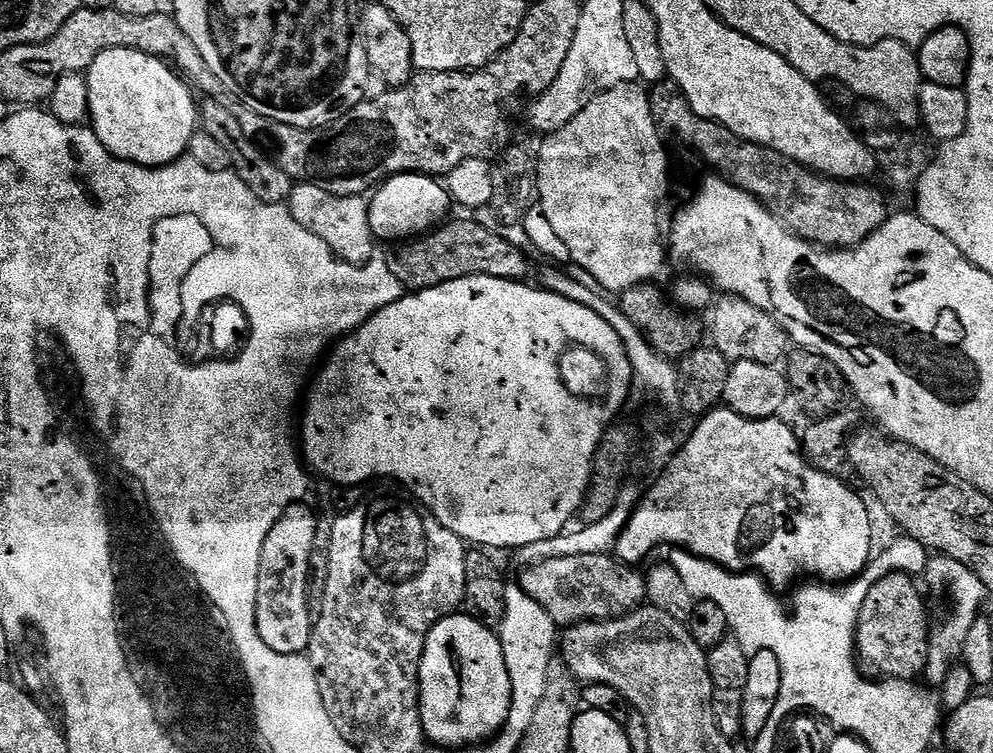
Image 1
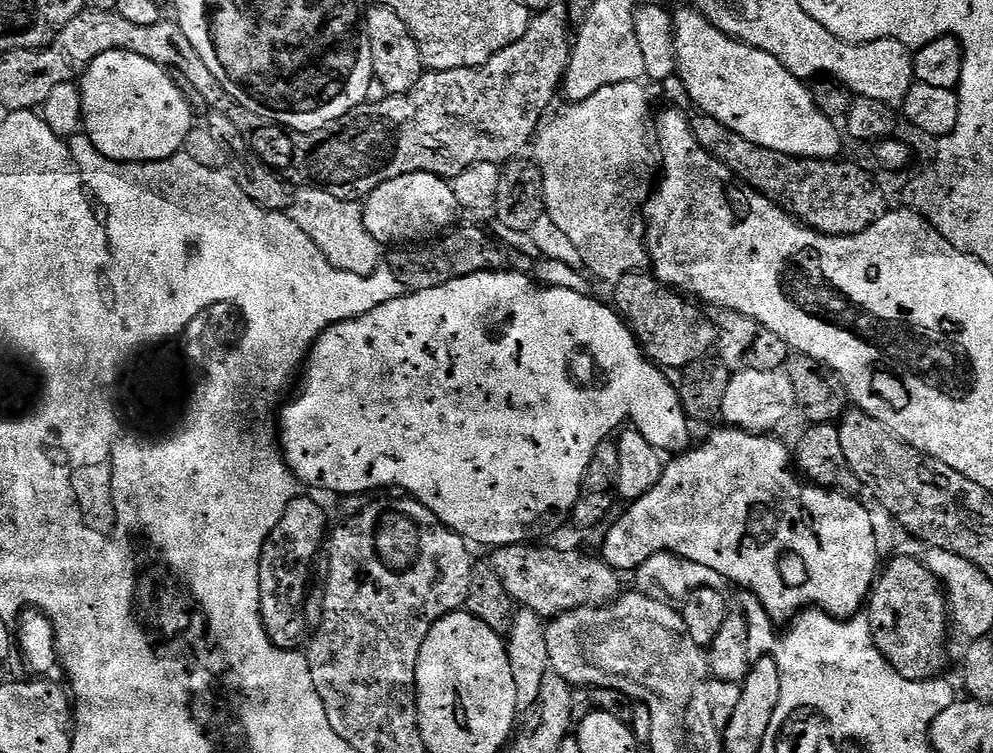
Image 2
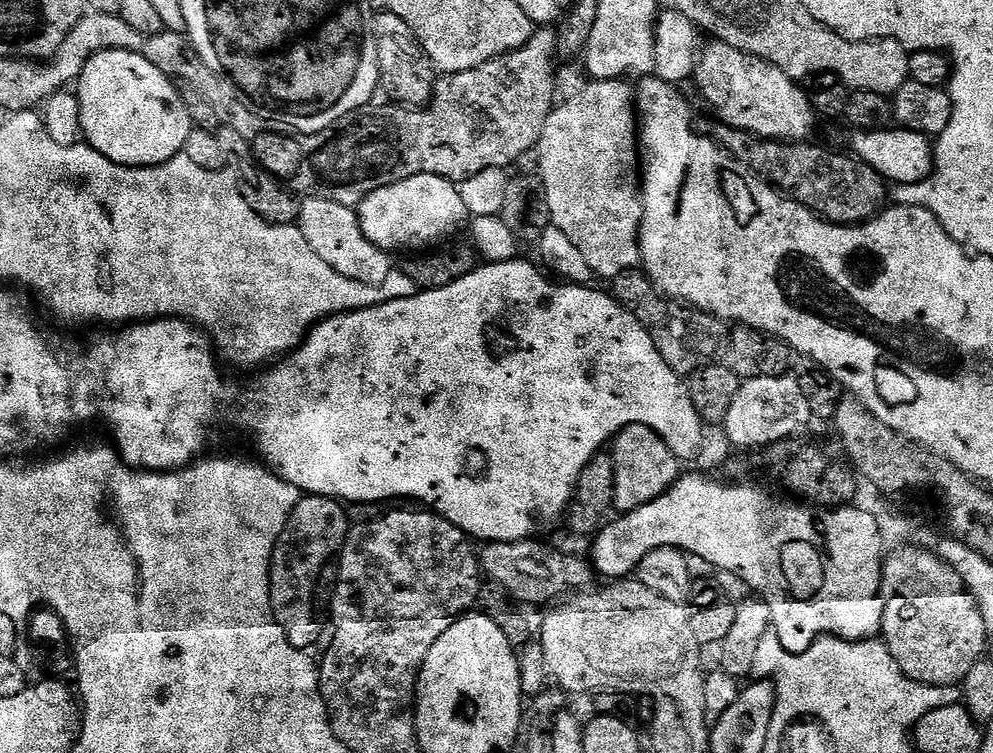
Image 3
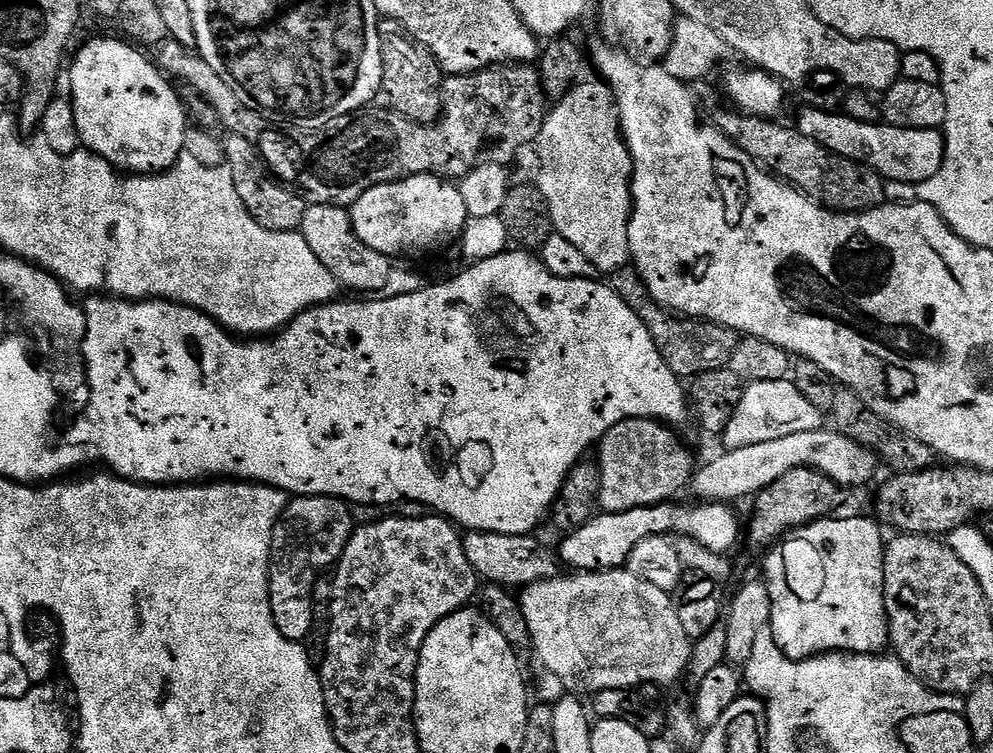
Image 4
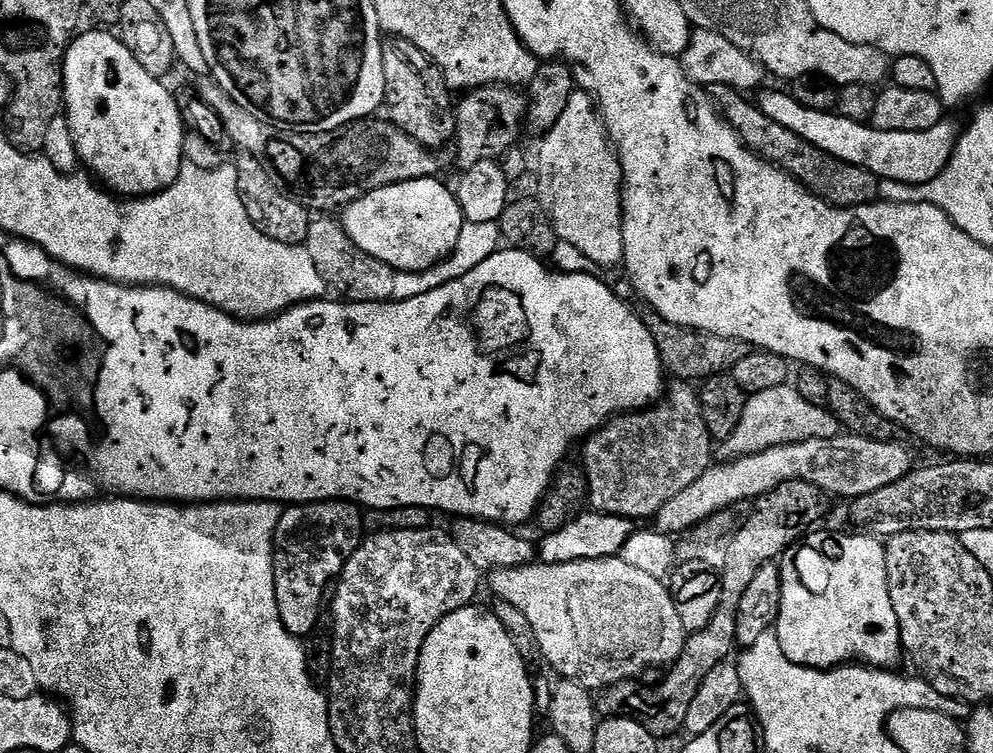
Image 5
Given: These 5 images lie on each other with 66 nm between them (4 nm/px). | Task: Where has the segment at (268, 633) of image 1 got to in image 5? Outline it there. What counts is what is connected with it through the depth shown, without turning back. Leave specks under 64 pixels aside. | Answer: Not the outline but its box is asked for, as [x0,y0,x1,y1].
[272,500,366,638]

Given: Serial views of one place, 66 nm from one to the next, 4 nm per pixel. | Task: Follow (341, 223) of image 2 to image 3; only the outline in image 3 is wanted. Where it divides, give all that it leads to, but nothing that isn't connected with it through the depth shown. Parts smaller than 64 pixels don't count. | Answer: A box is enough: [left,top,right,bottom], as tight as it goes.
[298,196,394,286]

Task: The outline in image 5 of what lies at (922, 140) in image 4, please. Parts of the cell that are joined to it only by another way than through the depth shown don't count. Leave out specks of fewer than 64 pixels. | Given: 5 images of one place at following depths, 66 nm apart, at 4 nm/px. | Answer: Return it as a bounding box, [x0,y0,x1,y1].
[758,90,958,184]

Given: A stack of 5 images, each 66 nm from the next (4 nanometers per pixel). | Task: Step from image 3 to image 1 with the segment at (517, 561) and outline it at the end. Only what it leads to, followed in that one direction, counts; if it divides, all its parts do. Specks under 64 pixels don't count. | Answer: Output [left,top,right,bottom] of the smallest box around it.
[518,554,647,626]

